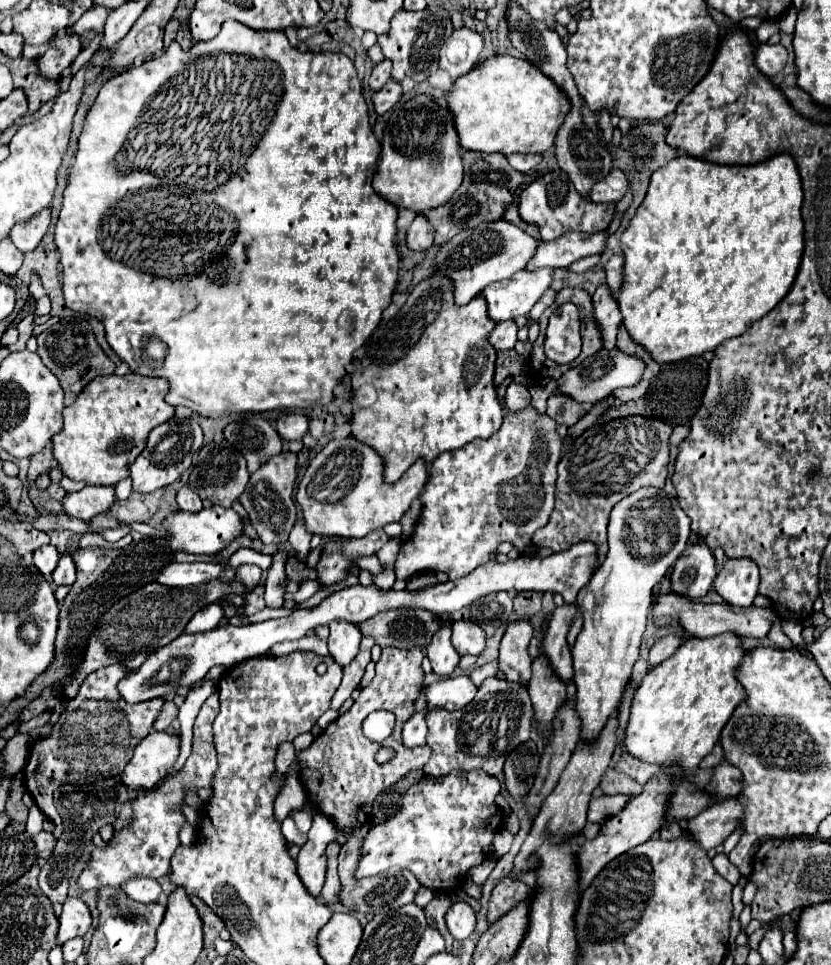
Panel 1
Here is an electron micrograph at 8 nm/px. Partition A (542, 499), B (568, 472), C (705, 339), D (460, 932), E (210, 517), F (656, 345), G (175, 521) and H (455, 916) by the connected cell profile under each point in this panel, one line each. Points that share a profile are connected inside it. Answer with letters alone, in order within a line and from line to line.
A
B
C F
D H
E G

